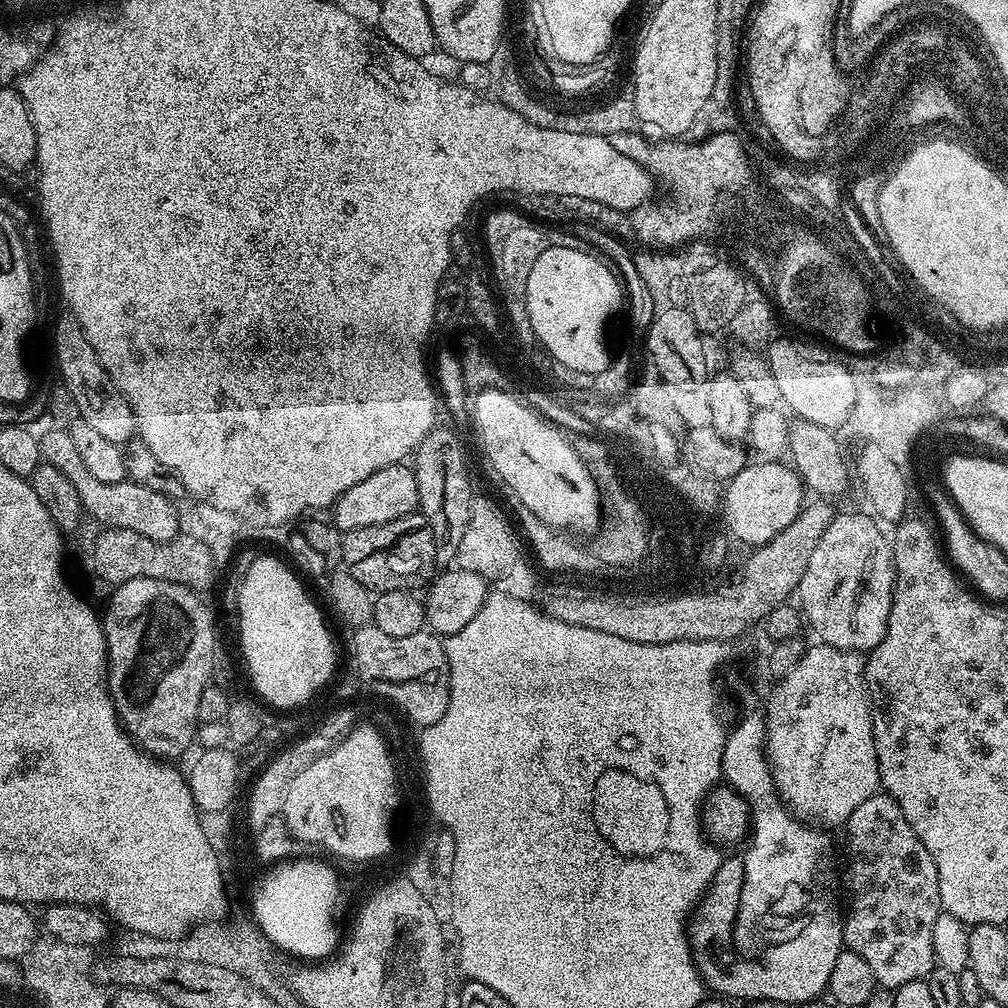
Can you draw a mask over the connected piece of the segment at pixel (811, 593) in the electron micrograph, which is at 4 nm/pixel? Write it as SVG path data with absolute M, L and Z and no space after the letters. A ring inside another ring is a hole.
M841 511L832 519L830 526L826 526L826 534L818 538L814 554L810 554L806 574L802 574L802 582L798 589L798 597L800 596L798 604L807 627L812 627L820 635L817 637L823 643L861 654L871 652L878 646L878 642L882 642L890 618L892 589L896 586L896 571L892 565L892 546L889 537L886 532L884 536L883 530L879 528L881 525L871 515L868 516L863 516L860 512Z

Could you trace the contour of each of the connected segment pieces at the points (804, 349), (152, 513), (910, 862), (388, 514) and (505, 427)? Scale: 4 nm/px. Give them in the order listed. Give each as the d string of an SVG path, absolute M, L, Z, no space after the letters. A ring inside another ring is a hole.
M773 339L766 349L770 370L778 381L778 390L783 407L793 417L814 422L814 426L840 430L847 425L854 410L855 398L861 385L856 376L836 356L831 356L816 344L804 340Z
M63 427L52 428L49 432L41 431L39 437L41 461L50 466L58 466L58 470L62 470L66 478L70 478L74 490L78 490L81 509L87 515L89 512L100 526L134 530L134 534L143 534L154 542L170 542L175 536L180 535L182 512L176 509L177 505L166 494L146 490L146 486L138 486L130 479L111 484L94 478L94 474L86 470L86 465L82 463L82 457L70 439L70 434Z
M877 794L866 798L866 802L862 802L862 806L858 806L858 810L854 810L854 814L850 814L846 831L848 831L848 888L852 891L852 901L849 904L847 901L846 915L843 917L845 949L858 954L858 958L864 959L870 965L870 970L874 970L877 985L881 988L895 990L906 986L906 982L927 978L936 964L934 958L934 922L938 922L942 911L940 891L938 890L938 870L934 866L934 858L930 858L930 850L926 850L926 846L922 846L918 834L914 834L910 822L906 822L906 814L902 814L896 799L887 794Z
M401 462L386 466L382 470L374 470L370 478L350 486L350 490L339 496L331 508L334 512L335 527L340 528L341 533L346 533L350 530L362 530L362 526L382 526L386 522L406 518L413 515L419 507L415 471L407 463Z
M488 392L480 396L478 406L470 408L470 420L476 423L476 432L484 443L484 456L500 475L501 482L512 488L511 495L542 522L575 534L587 526L588 520L601 519L599 491L593 490L592 480L580 468L580 460L572 456L572 448L552 428L540 424L537 416L528 416L516 400L500 396L500 392Z

